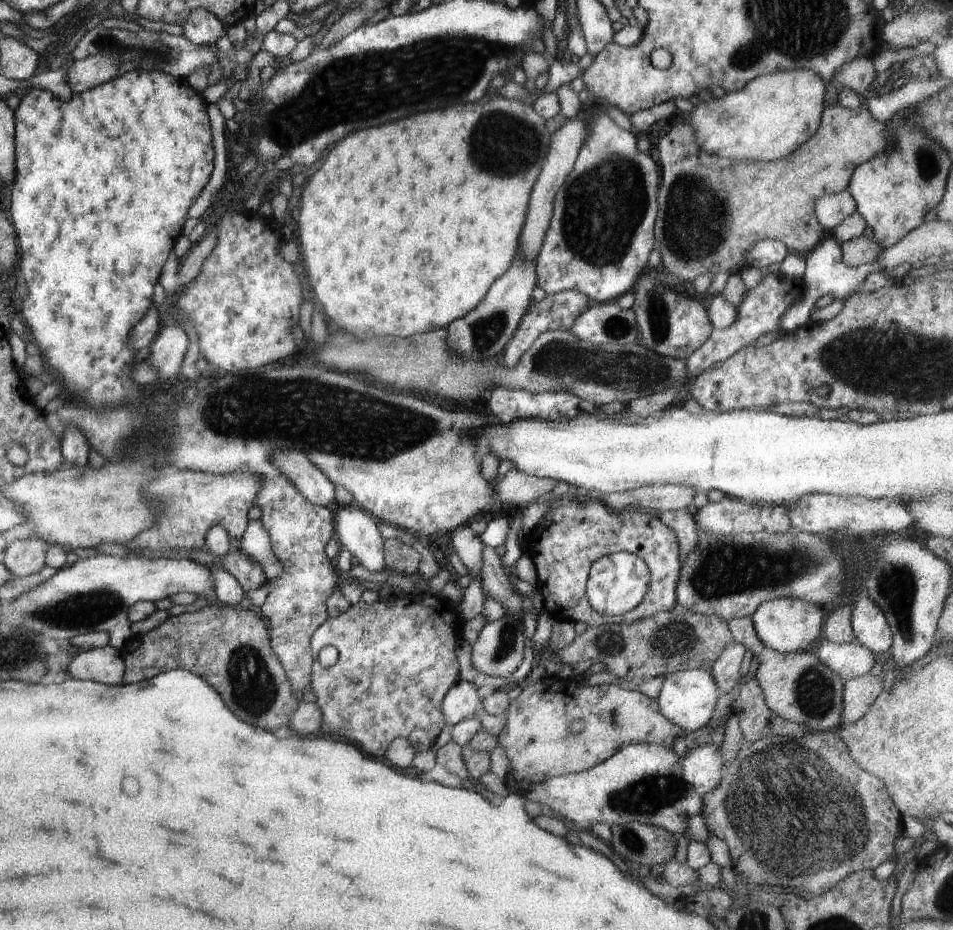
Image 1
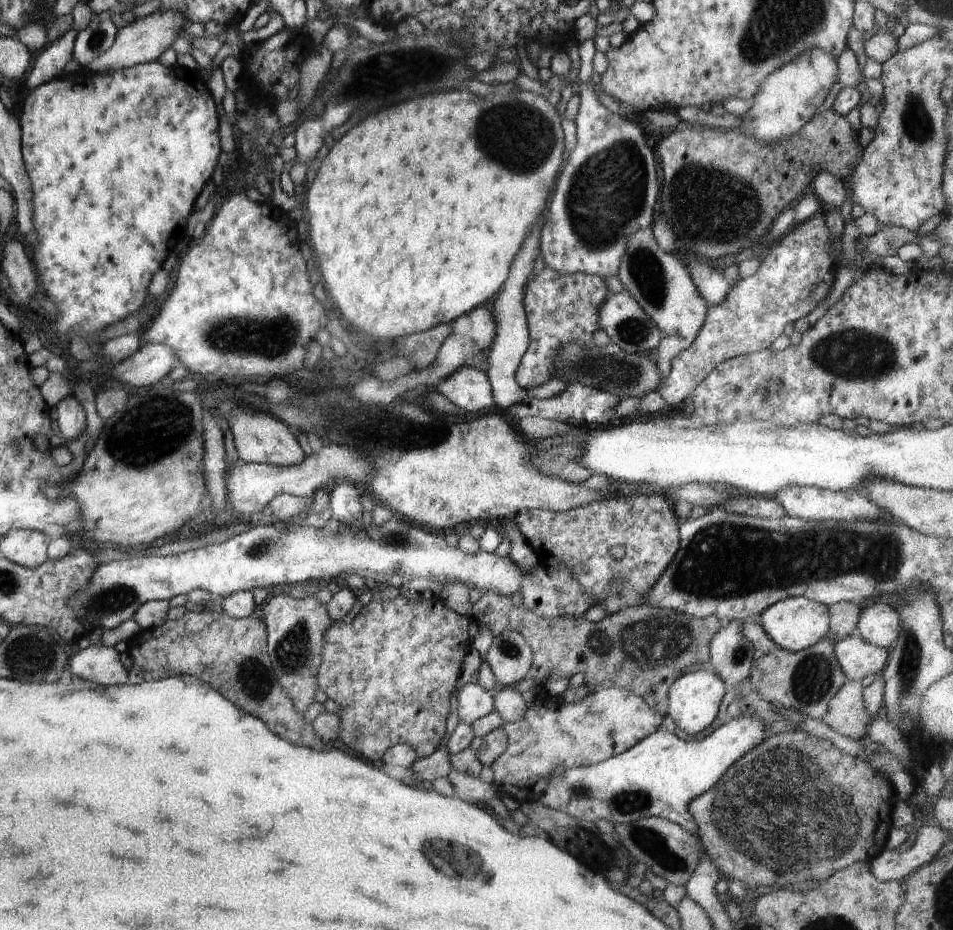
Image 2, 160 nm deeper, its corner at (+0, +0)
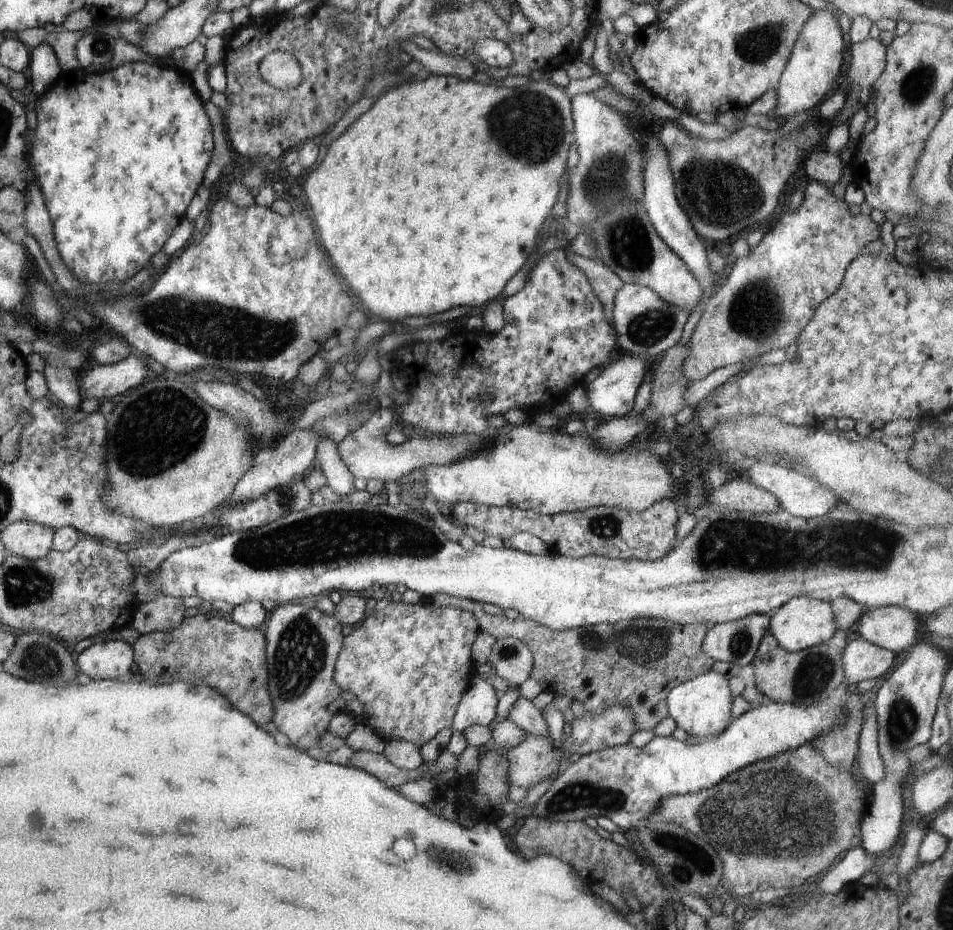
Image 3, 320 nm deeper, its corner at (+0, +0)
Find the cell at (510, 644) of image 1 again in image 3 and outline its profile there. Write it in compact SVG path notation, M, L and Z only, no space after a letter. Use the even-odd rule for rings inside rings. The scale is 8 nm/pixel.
M514 637L497 639L489 658L497 676L518 688L531 676L533 658L527 646Z

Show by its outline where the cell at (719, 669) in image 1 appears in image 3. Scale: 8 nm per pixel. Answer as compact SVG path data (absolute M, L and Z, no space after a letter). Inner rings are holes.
M752 613L741 619L710 625L705 628L706 634L701 644L702 650L715 661L732 662L742 667L752 664L762 638L769 632L770 621L771 614Z

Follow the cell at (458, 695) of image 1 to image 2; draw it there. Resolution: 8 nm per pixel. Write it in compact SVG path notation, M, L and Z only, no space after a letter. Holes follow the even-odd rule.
M478 683L466 684L458 692L458 720L471 725L476 720L495 711L494 697Z

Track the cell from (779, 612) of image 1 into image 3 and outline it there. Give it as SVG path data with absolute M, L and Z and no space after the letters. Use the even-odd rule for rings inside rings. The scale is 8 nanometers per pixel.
M809 596L794 597L771 613L769 632L776 637L784 650L797 653L804 649L827 644L837 631L834 617L831 603Z

